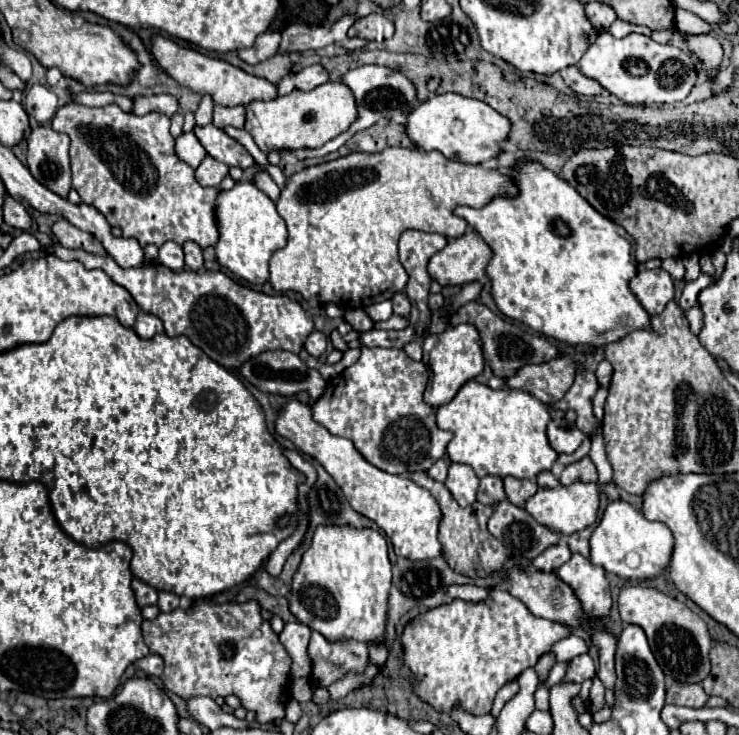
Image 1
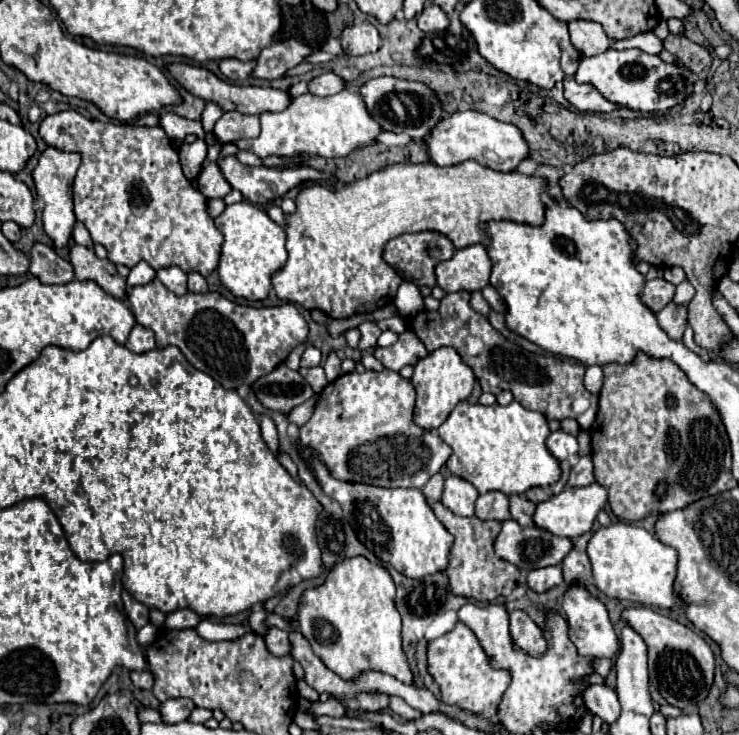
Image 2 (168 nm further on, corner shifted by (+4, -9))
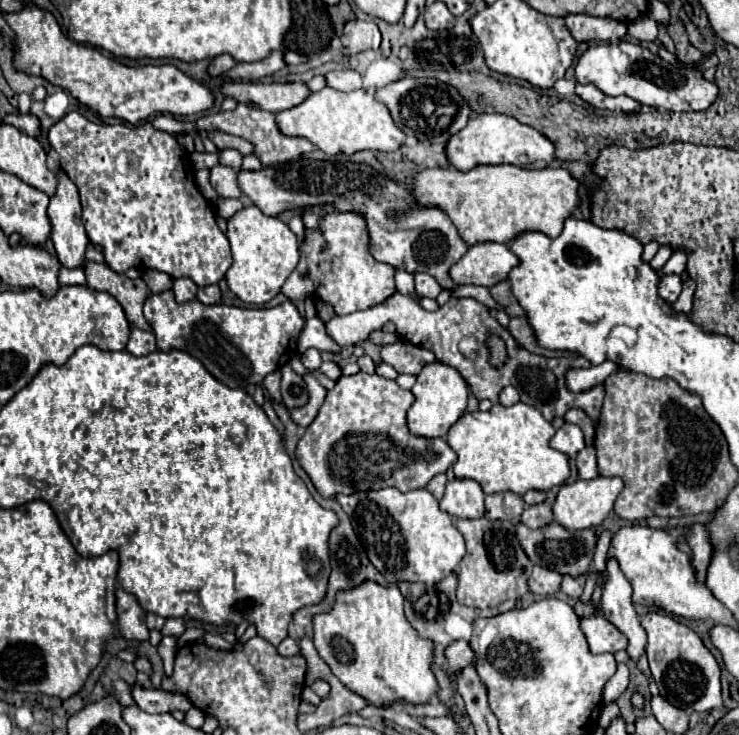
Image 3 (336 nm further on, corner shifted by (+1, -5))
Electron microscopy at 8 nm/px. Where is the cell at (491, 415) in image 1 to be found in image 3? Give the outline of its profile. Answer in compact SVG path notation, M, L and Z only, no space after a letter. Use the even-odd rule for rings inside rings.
M517 402L513 406L495 404L487 412L465 412L449 430L447 444L457 452L453 466L457 478L477 480L485 494L515 492L523 496L527 490L551 490L569 478L569 460L563 452L549 446L555 428L537 408Z

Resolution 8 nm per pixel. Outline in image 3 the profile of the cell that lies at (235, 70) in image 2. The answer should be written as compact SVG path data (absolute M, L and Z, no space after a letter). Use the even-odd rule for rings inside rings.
M221 54L221 56L217 56L217 58L213 58L213 60L209 62L209 66L207 66L207 74L209 74L209 76L221 76L223 72L231 70L235 64L237 64L237 62L235 62L231 56Z

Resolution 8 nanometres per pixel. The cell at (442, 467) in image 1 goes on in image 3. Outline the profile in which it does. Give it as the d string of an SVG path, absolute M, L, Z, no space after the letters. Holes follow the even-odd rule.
M439 474L439 476L435 476L435 478L427 484L427 490L429 490L437 500L441 500L441 498L443 498L443 492L445 492L445 484L447 484L445 474Z

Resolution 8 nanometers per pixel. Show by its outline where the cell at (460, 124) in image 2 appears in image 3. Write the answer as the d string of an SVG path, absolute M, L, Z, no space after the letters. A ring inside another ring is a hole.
M479 114L469 120L469 124L451 136L447 144L449 164L461 172L469 172L475 166L487 164L515 164L525 168L527 162L543 160L551 164L555 160L555 144L549 138L543 138L535 128L521 124L519 120L505 114Z

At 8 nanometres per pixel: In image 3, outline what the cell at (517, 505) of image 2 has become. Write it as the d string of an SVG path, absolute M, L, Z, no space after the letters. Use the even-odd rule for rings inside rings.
M543 502L537 506L527 506L521 514L521 522L529 528L541 528L553 522L553 512L551 512L551 504Z

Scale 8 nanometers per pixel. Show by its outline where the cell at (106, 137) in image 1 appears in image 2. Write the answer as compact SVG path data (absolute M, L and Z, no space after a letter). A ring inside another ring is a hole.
M66 110L44 118L40 124L40 136L48 146L82 154L82 164L72 186L74 212L76 218L88 228L92 242L106 246L110 262L132 268L140 260L146 260L154 270L176 264L184 272L196 270L202 276L208 276L218 266L224 238L206 210L208 198L202 196L202 192L198 192L182 174L178 152L160 126L132 126L88 120L76 110Z

